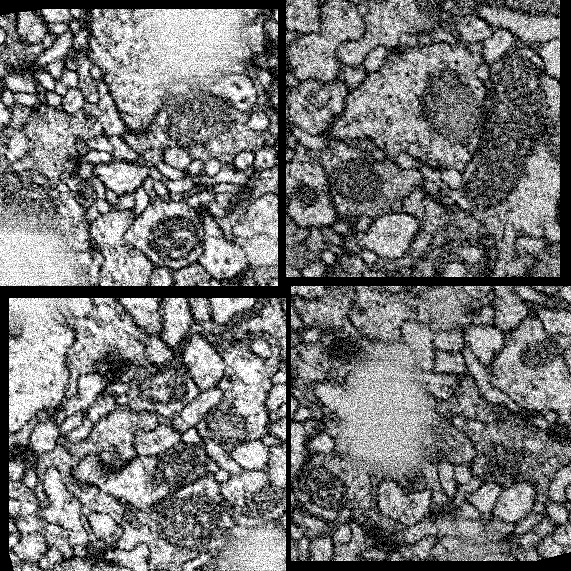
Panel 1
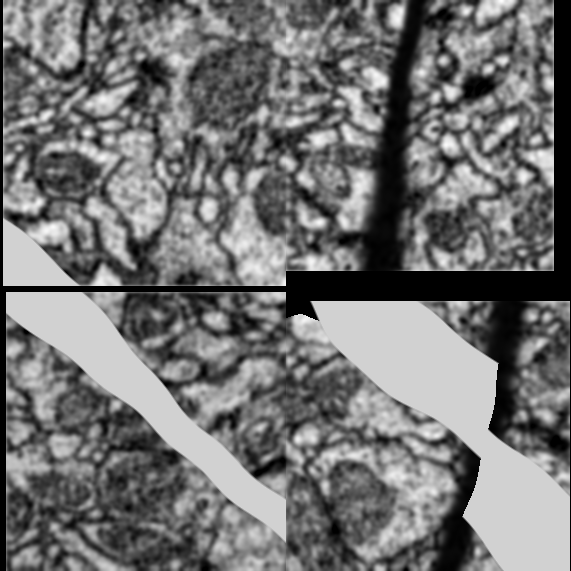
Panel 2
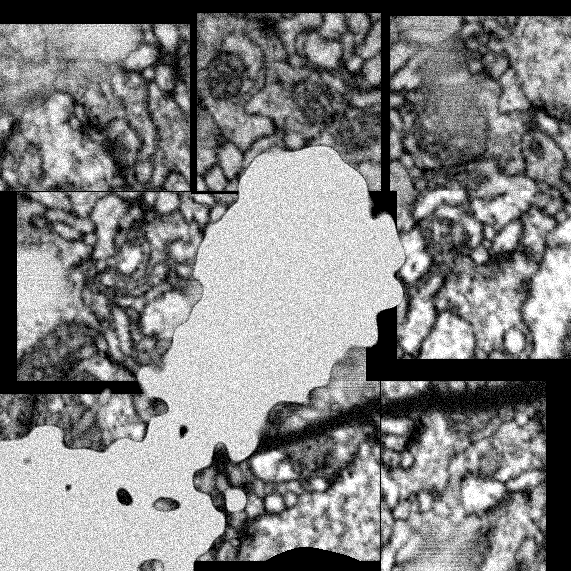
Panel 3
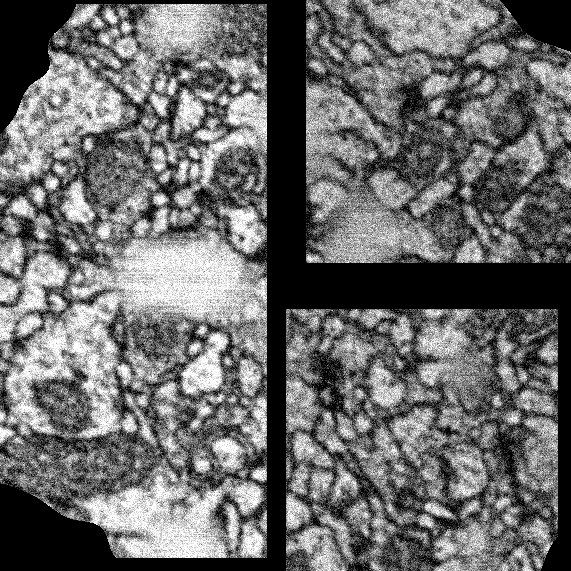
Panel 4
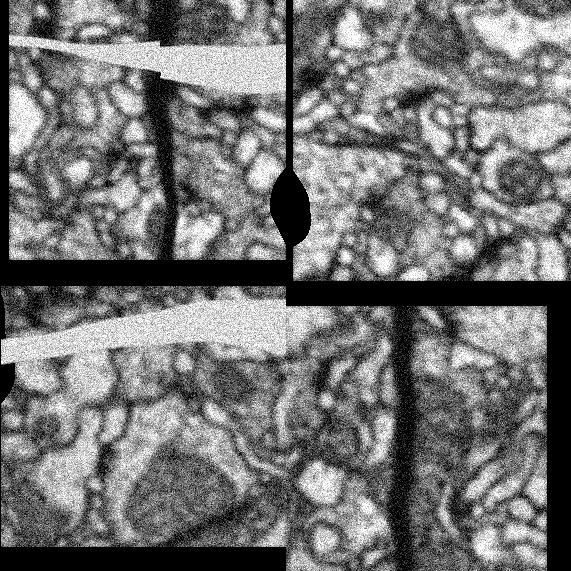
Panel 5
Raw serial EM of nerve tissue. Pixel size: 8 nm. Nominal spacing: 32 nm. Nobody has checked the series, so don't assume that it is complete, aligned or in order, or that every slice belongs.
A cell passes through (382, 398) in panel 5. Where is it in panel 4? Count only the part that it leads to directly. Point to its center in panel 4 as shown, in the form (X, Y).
(480, 158)

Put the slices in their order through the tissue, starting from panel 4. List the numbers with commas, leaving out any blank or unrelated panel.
4, 1, 2, 3, 5

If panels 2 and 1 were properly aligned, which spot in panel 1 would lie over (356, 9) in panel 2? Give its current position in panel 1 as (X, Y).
(442, 205)

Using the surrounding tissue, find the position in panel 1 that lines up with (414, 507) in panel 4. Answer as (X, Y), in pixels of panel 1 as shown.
(450, 458)

